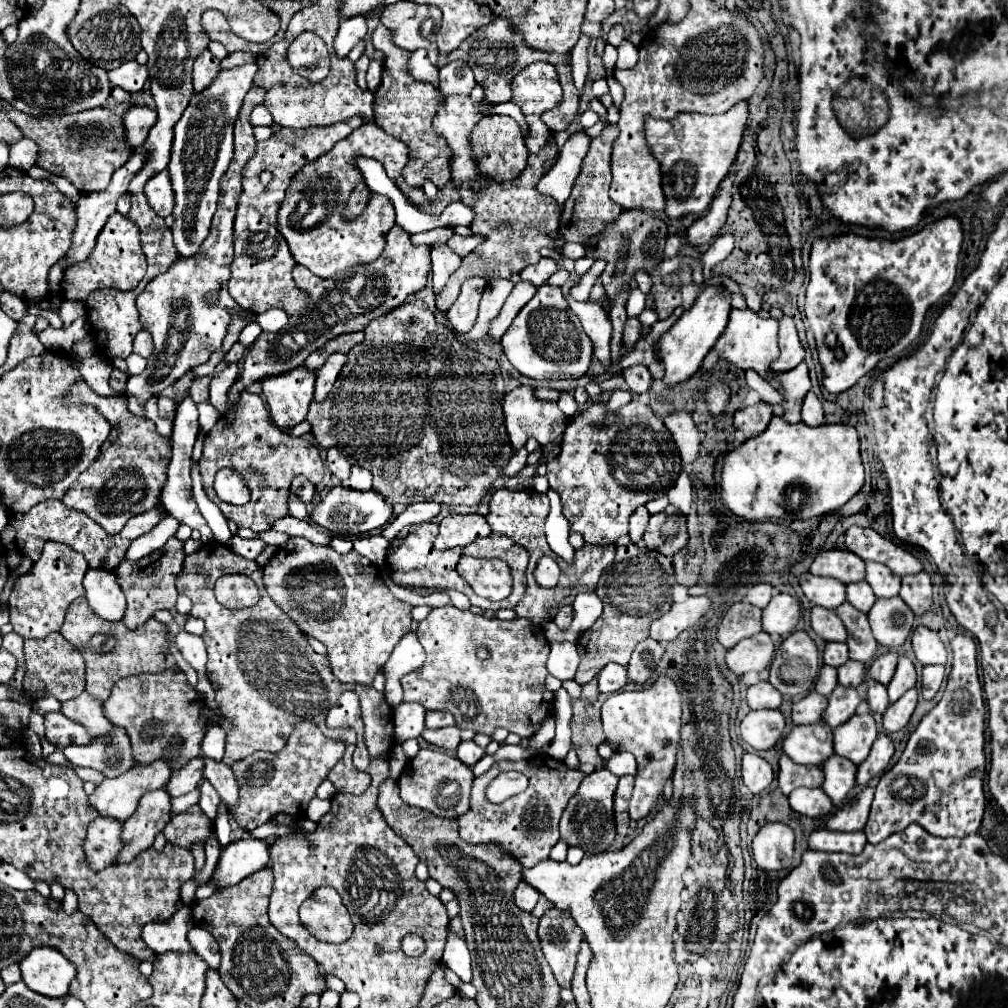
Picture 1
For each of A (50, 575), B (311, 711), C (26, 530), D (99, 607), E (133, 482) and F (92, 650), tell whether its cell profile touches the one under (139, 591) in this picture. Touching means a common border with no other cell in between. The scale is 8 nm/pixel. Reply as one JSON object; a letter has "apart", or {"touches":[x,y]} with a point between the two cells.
{"A":"apart","B":{"touches":[178,575]},"C":{"touches":[118,563]},"D":{"touches":[123,592]},"E":"apart","F":{"touches":[137,626]}}

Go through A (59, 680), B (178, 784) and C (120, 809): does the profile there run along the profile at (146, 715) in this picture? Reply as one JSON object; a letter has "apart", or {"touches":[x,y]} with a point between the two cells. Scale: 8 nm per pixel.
{"A":"apart","B":{"touches":[189,760]},"C":{"touches":[163,749]}}

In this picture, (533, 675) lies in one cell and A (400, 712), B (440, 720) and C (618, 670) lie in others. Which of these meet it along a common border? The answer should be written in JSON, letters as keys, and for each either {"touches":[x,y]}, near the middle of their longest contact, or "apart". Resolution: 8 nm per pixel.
{"A":{"touches":[416,702]},"B":{"touches":[444,710]},"C":"apart"}

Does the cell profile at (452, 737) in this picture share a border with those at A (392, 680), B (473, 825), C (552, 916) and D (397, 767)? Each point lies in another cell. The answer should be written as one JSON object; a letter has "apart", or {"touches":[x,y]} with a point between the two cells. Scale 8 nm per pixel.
{"A":"apart","B":"apart","C":"apart","D":"apart"}

